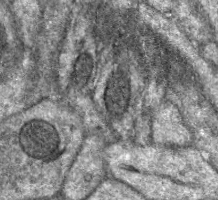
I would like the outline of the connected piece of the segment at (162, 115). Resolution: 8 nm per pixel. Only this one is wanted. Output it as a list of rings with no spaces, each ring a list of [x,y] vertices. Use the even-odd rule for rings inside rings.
[[[164,99],[152,112],[151,143],[163,146],[186,147],[193,145],[193,134],[185,124],[178,107]]]

